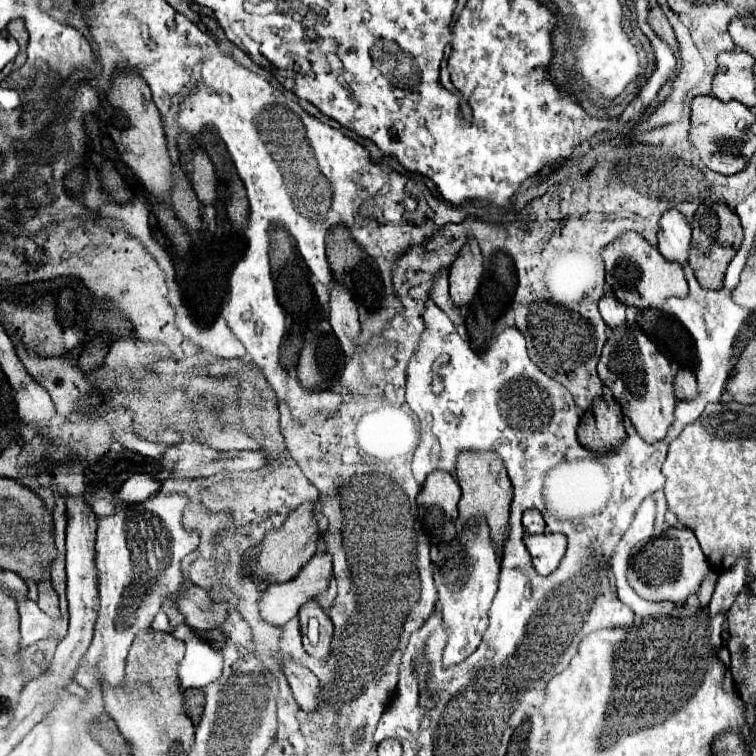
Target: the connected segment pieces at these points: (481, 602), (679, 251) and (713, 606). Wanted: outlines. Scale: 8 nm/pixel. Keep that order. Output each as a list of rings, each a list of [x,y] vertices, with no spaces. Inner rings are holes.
[[[481,520],[479,532],[461,532],[453,542],[439,548],[435,564],[435,586],[439,592],[439,606],[443,624],[447,630],[447,646],[443,650],[443,668],[461,664],[471,656],[483,640],[483,634],[489,626],[489,606],[497,592],[499,562],[489,538],[489,528]]]
[[[667,210],[663,214],[663,234],[659,238],[659,252],[671,262],[679,262],[681,266],[689,260],[691,246],[691,226],[677,210]]]
[[[743,556],[737,560],[737,564],[731,570],[727,570],[719,576],[713,598],[709,602],[709,614],[713,614],[713,616],[727,614],[727,610],[735,602],[737,594],[745,590],[745,572],[747,572],[747,558]]]

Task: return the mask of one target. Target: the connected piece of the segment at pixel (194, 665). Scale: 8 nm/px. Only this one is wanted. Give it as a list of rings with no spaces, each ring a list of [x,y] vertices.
[[[181,624],[175,628],[173,636],[181,638],[187,646],[185,658],[179,662],[179,668],[177,668],[181,690],[203,688],[221,676],[221,668],[223,668],[221,654],[205,640],[201,640],[193,628],[189,628],[187,624]]]

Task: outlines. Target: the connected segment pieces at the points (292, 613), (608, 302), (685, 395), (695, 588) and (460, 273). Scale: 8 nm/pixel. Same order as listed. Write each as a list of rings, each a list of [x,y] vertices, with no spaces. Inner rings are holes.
[[[313,556],[297,578],[285,584],[271,584],[259,600],[259,614],[273,626],[283,626],[297,616],[299,608],[327,588],[331,578],[331,556]]]
[[[607,292],[607,294],[599,300],[599,312],[601,312],[605,324],[607,324],[611,330],[615,330],[615,328],[619,328],[619,326],[625,324],[625,306],[621,306],[621,304],[617,302],[617,298],[613,298],[611,292]]]
[[[679,370],[675,374],[675,396],[677,396],[677,400],[687,402],[687,400],[693,400],[697,394],[699,394],[699,390],[697,390],[695,376],[689,370]]]
[[[669,528],[663,536],[651,538],[651,540],[647,542],[647,546],[641,550],[641,554],[643,554],[643,556],[639,556],[639,558],[643,558],[643,568],[639,568],[639,566],[635,568],[635,570],[641,570],[641,574],[635,574],[635,580],[629,580],[629,582],[631,582],[633,590],[635,590],[641,598],[645,598],[645,600],[649,600],[649,602],[673,602],[673,604],[681,606],[681,604],[687,602],[687,598],[689,598],[691,594],[697,594],[697,592],[699,592],[703,580],[709,576],[707,558],[705,558],[705,554],[701,552],[695,534],[693,534],[689,528]]]
[[[473,238],[463,246],[459,258],[453,262],[449,270],[449,294],[457,308],[469,306],[477,294],[481,274],[483,274],[483,258],[479,246]]]

